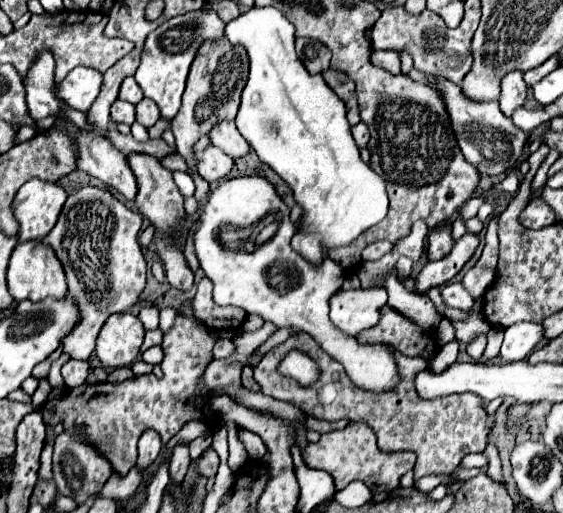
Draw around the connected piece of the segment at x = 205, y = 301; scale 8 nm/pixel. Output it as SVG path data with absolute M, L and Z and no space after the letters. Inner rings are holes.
M203 278L191 302L193 318L205 324L209 330L239 330L247 318L247 312L237 306L217 306L213 302L211 292L213 292L211 280Z

